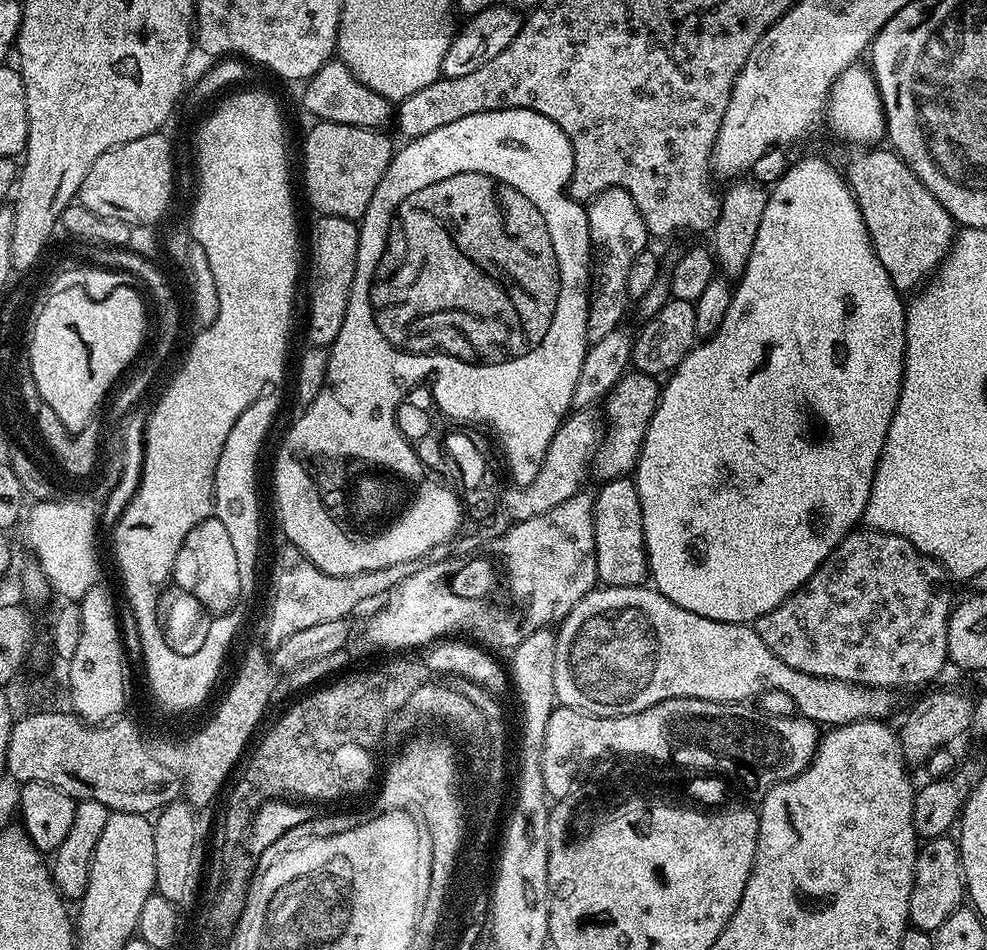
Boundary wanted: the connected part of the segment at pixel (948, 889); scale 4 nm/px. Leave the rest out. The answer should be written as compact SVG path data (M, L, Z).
M951 835L924 840L919 845L914 866L914 886L910 890L908 919L913 929L933 933L966 900L964 869L960 867L960 845Z

